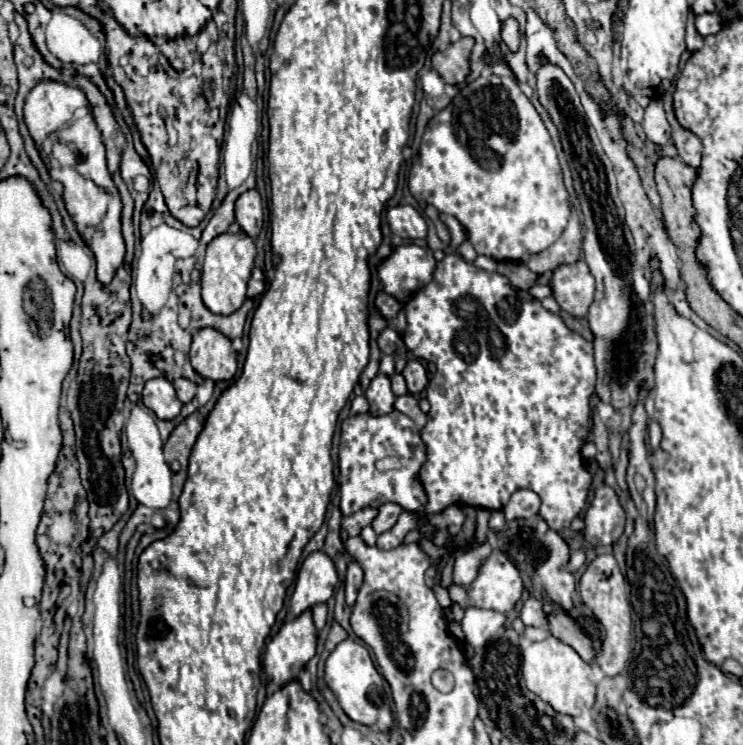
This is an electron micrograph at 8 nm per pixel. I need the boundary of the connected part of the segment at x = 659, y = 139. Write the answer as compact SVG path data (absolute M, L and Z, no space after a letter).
M652 100L650 106L646 108L642 128L648 136L648 140L658 144L658 146L664 146L670 140L670 124L666 120L666 114L664 114L660 100Z

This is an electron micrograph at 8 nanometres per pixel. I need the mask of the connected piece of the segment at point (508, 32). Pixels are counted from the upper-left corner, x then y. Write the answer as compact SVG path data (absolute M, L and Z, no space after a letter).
M508 18L502 24L502 32L500 32L500 40L498 40L498 48L500 54L504 56L506 52L516 52L520 46L520 32L518 32L518 22L516 18Z

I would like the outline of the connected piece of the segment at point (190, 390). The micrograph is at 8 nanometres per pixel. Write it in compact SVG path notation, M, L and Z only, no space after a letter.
M176 378L176 380L172 380L172 384L174 384L174 388L176 388L178 398L180 398L184 404L194 398L194 394L196 394L196 384L190 382L188 378Z

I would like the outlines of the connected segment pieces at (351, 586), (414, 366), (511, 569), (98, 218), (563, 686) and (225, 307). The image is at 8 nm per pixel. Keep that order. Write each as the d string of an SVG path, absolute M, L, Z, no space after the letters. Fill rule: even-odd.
M350 562L348 564L348 572L346 572L346 602L348 606L354 606L356 602L356 594L358 594L358 588L362 584L362 568L356 564L356 562Z
M410 360L406 364L406 368L402 370L402 376L406 378L410 394L420 394L428 384L428 372L424 370L424 366L418 360Z
M494 550L482 564L478 578L468 586L470 606L510 612L522 596L520 570L502 550Z
M40 82L26 98L24 122L40 150L40 156L50 172L50 178L64 186L64 204L74 220L82 240L94 252L96 278L108 286L124 262L124 238L120 230L122 202L106 168L106 152L100 130L96 128L90 102L84 92L60 82ZM88 230L92 232L88 234Z
M554 636L528 644L528 648L522 652L522 676L528 690L548 702L556 712L572 718L580 716L582 708L592 708L596 702L596 684L590 680L590 674L592 666L582 660L572 646Z
M244 232L218 234L206 248L202 268L202 300L214 314L232 314L246 300L246 282L256 258L256 244Z

